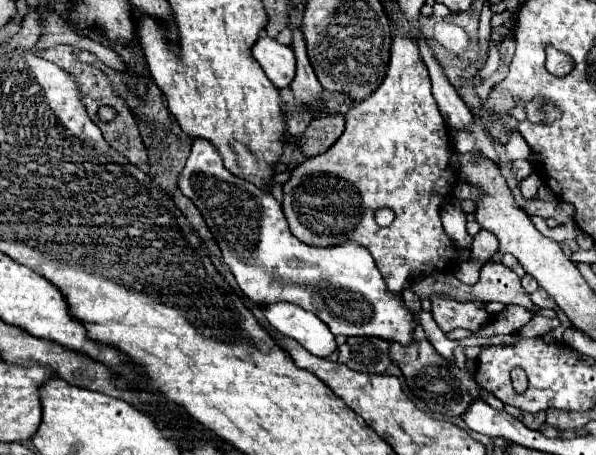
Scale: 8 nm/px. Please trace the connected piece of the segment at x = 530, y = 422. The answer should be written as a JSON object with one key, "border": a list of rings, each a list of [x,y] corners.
{"border":[[[505,406],[505,412],[515,416],[519,422],[523,422],[527,428],[531,430],[539,430],[543,424],[545,424],[545,412],[539,412],[539,414],[527,414],[527,412],[521,412],[513,406]]]}

